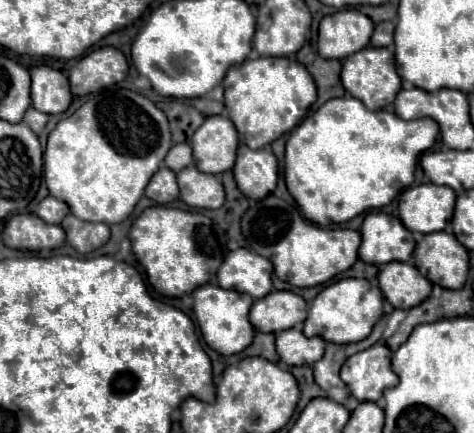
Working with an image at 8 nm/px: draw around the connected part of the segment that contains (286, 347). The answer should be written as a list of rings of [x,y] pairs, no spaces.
[[[290,328],[286,332],[276,334],[276,350],[282,362],[288,366],[312,366],[324,356],[326,342],[320,336],[306,338],[302,330]]]

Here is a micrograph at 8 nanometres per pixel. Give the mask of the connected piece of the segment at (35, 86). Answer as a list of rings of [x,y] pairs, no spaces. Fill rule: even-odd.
[[[36,66],[32,76],[32,106],[44,114],[60,114],[72,102],[68,78],[50,66]]]

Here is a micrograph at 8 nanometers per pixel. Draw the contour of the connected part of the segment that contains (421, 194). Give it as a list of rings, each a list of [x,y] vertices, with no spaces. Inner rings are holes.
[[[428,182],[402,192],[398,198],[398,214],[410,232],[430,234],[448,226],[454,216],[454,204],[456,194],[452,188]]]

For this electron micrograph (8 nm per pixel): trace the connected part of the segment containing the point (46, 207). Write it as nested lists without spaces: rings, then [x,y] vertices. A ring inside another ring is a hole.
[[[52,196],[44,198],[44,200],[38,204],[38,210],[36,210],[36,214],[38,214],[42,220],[46,220],[48,224],[60,224],[68,212],[70,212],[68,204],[62,202],[62,200],[56,200],[56,198],[52,198]]]

